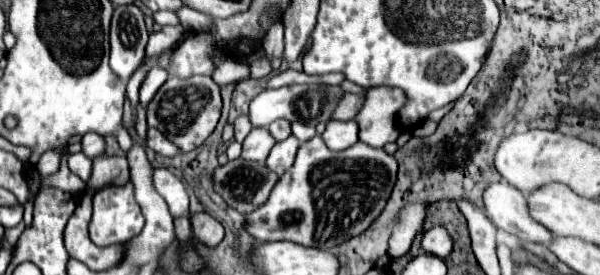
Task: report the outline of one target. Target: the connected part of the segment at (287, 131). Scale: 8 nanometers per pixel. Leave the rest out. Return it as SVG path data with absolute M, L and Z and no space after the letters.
M275 121L269 125L269 133L273 135L275 141L285 141L291 135L291 125L289 121Z

